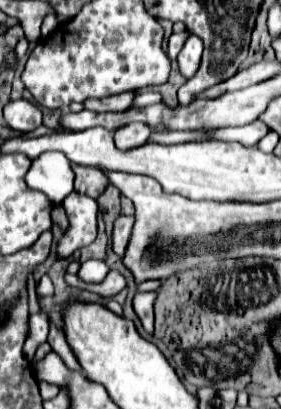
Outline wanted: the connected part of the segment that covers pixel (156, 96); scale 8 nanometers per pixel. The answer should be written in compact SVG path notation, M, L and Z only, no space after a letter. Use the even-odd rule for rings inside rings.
M147 91L144 93L138 93L138 95L135 97L133 107L142 108L161 101L162 96L159 93Z

